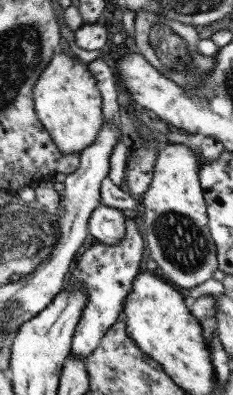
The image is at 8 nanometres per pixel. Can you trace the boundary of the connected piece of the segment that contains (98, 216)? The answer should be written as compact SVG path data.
M100 203L88 218L87 233L102 244L114 246L125 235L124 217L125 211Z

